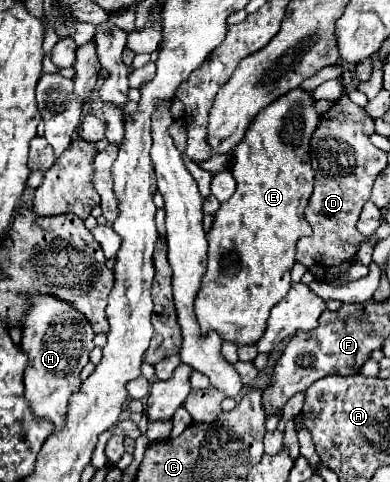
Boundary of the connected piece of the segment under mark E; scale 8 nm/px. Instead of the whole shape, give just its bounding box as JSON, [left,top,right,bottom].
[195,88,319,346]

